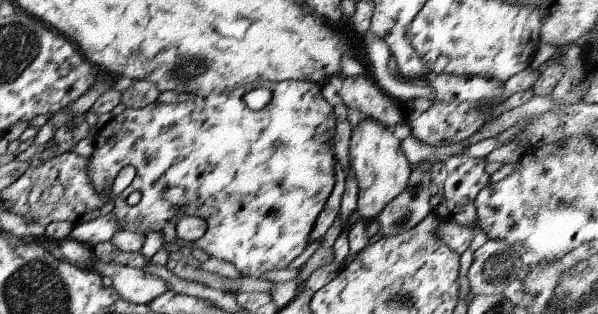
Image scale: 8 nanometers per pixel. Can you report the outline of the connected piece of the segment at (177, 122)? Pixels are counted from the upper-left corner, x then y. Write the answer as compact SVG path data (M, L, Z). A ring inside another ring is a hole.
M284 80L283 82L254 82L245 86L226 90L222 93L210 94L207 96L190 97L180 103L162 104L154 102L140 109L126 108L119 115L108 120L106 124L100 126L94 137L95 148L93 153L87 158L87 176L89 182L93 185L93 189L101 196L108 196L111 193L112 183L120 170L128 165L132 165L136 169L136 175L132 183L115 197L115 204L112 213L119 224L119 229L134 231L146 235L148 232L158 232L162 234L163 241L166 243L178 243L174 241L176 236L176 223L180 215L191 215L201 217L207 223L206 233L195 242L188 242L188 247L192 249L200 248L206 255L217 257L224 261L234 264L234 267L245 277L258 277L262 273L268 273L273 269L286 269L292 267L308 254L306 249L307 240L310 232L316 223L316 218L323 209L323 204L336 183L334 173L334 165L337 158L334 154L333 136L336 131L336 116L333 112L334 108L322 96L322 85L300 80ZM257 87L269 88L272 92L272 99L264 109L253 110L244 103L244 96L248 91ZM138 191L141 193L141 199L138 204L129 206L126 199L129 193Z

